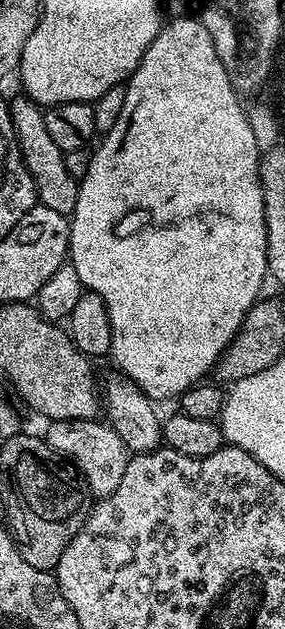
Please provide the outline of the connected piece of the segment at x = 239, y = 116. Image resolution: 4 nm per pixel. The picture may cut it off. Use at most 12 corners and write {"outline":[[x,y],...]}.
{"outline":[[174,19],[93,148],[68,261],[151,401],[267,282],[260,138]]}

